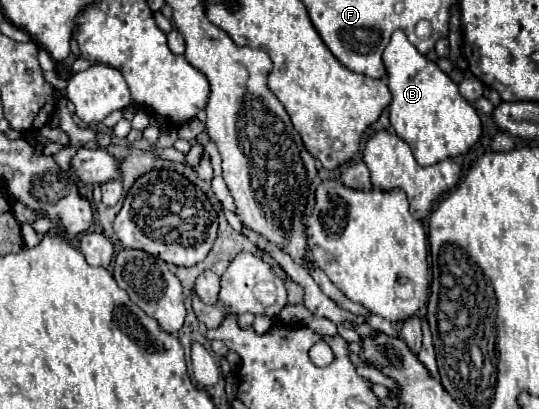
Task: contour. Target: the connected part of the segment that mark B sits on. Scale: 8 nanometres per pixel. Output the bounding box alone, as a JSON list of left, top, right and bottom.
[384,30,482,166]

